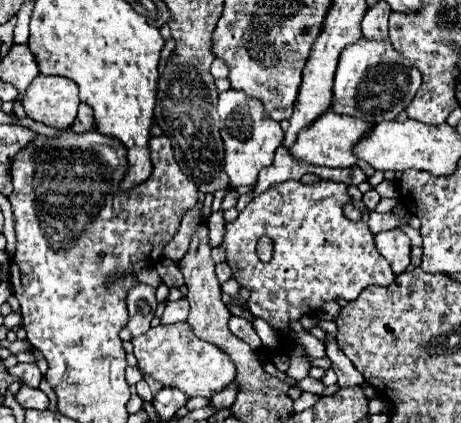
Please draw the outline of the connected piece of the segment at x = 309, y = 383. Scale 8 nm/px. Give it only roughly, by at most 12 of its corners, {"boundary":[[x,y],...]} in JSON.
{"boundary":[[307,376],[295,384],[301,392],[335,394],[339,386],[323,386],[319,380]]}

